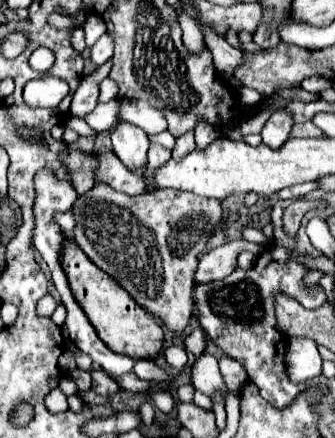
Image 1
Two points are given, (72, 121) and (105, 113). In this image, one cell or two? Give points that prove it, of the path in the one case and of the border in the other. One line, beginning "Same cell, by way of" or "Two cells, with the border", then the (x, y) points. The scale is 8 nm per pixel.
Two cells, with the border (84, 119), (89, 124), (89, 126), (92, 127), (98, 133)

